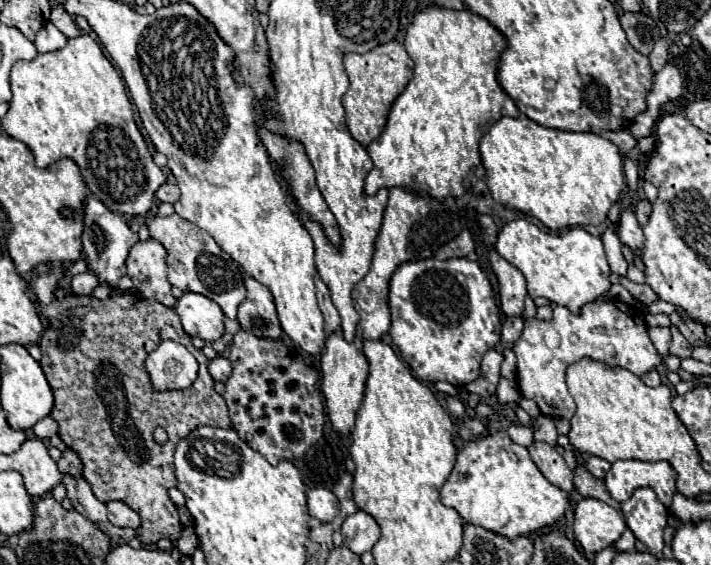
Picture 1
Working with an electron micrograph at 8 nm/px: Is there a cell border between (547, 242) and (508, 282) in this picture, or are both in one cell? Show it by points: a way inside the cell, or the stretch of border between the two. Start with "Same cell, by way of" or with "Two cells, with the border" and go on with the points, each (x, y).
Two cells, with the border (493, 247), (503, 259), (506, 259), (523, 273), (526, 279), (528, 294)

